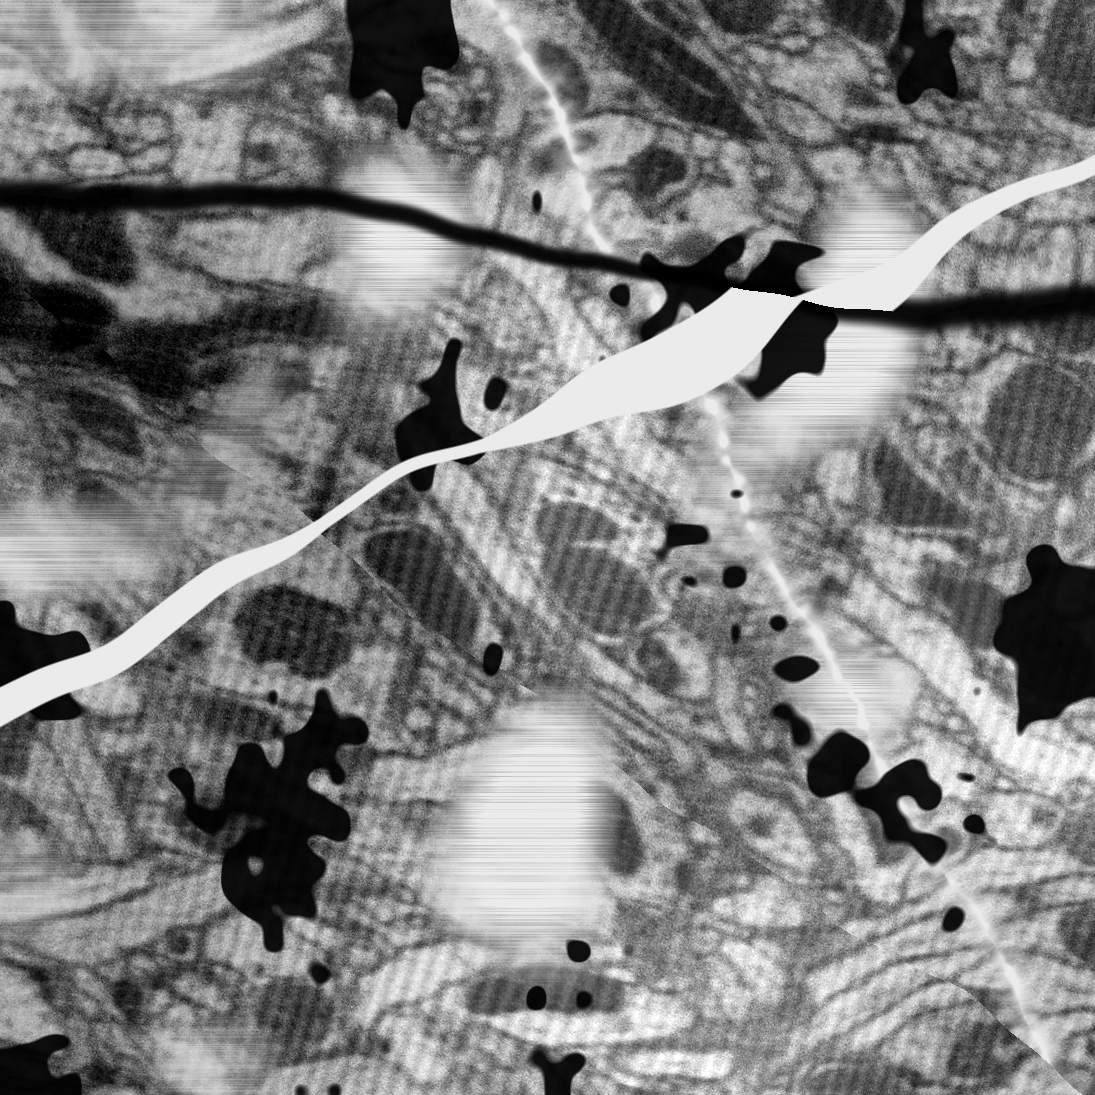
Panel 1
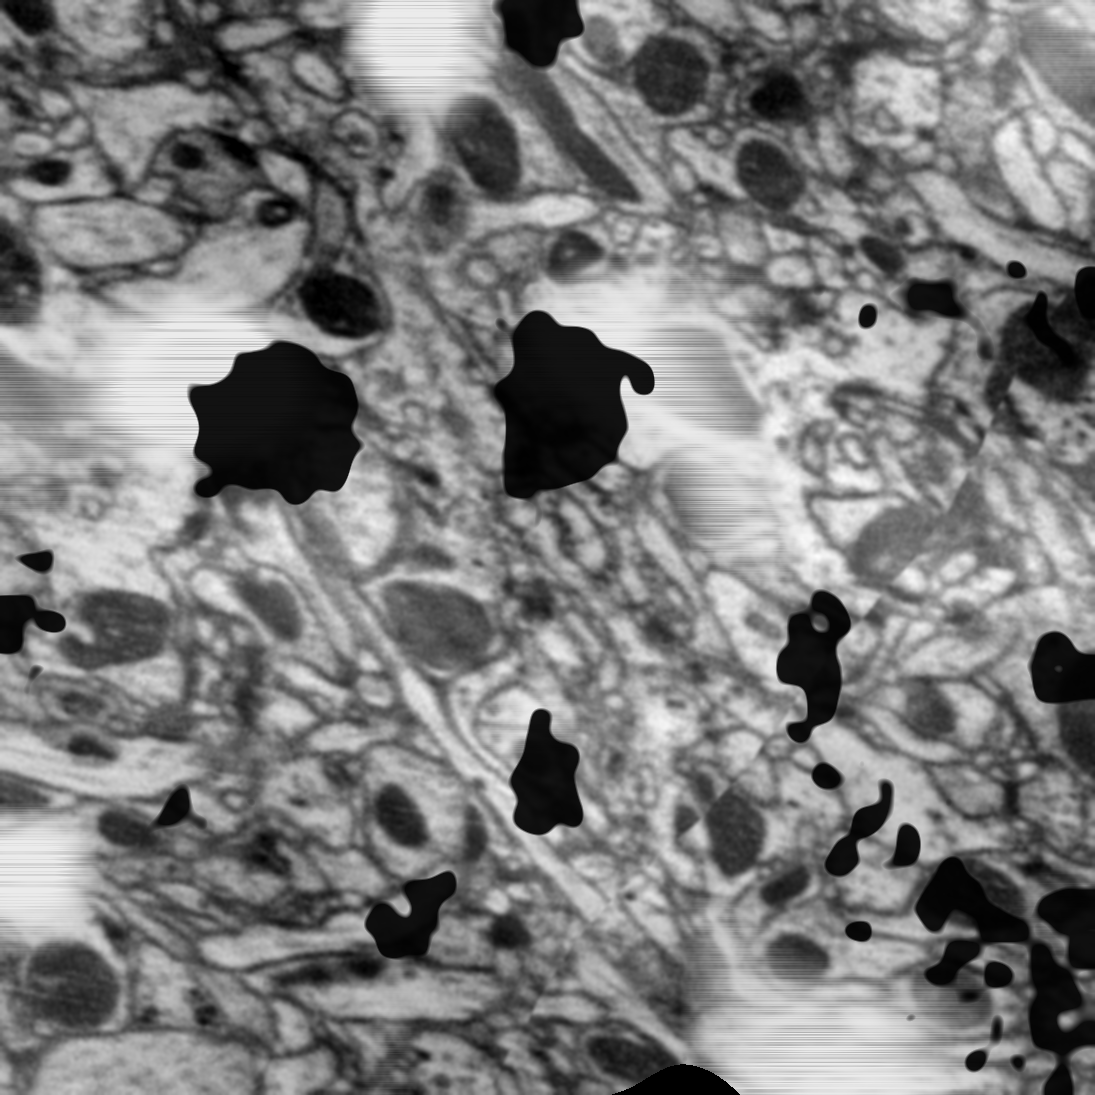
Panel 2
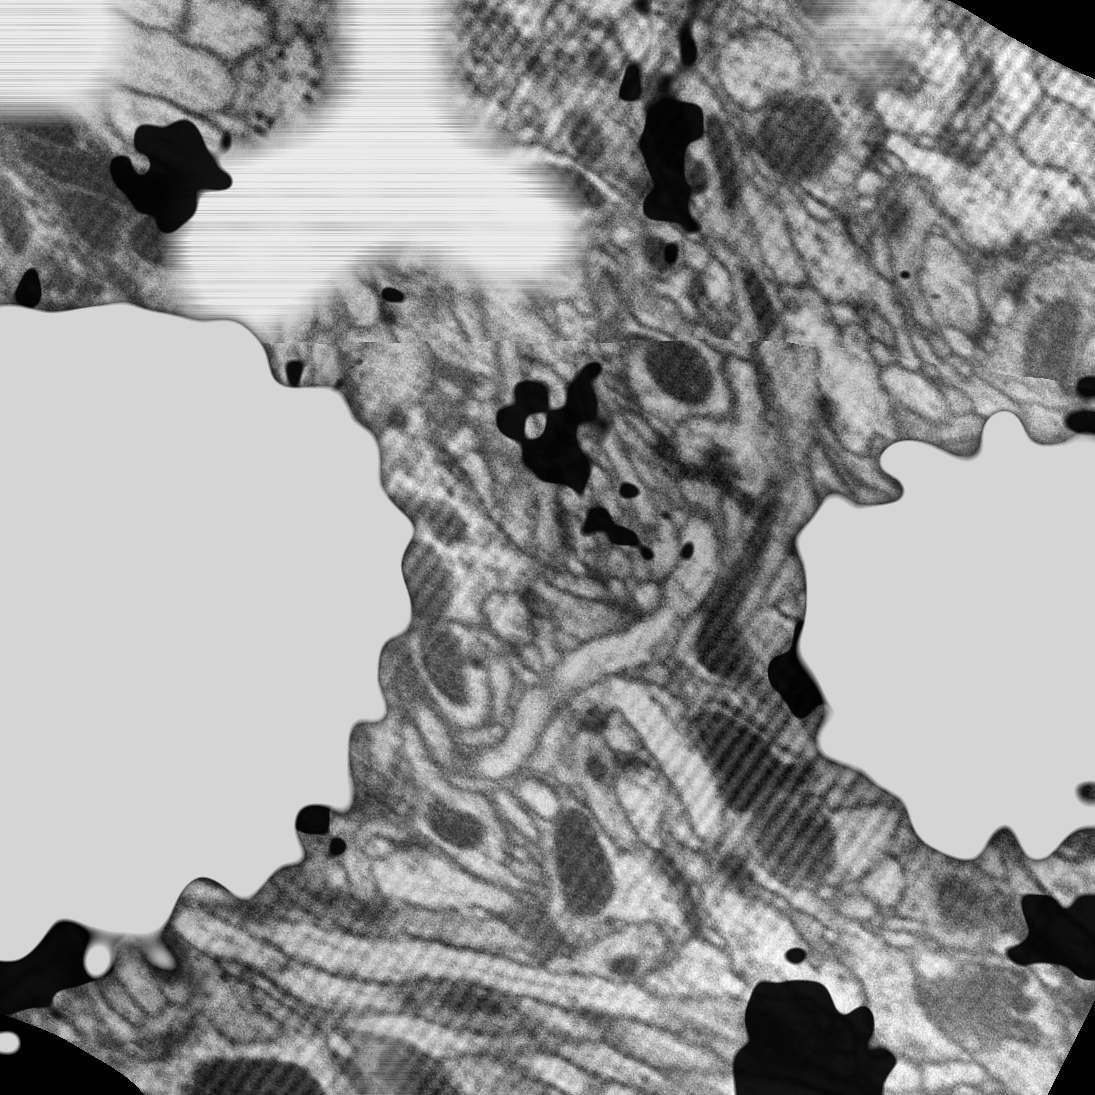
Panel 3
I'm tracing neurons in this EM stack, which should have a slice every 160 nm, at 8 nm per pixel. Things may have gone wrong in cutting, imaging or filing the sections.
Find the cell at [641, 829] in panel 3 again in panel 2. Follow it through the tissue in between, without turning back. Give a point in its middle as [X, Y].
[741, 750]

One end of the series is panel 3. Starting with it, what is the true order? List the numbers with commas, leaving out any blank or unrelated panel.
3, 1, 2

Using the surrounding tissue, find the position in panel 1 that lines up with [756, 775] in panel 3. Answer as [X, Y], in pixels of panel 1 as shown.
[991, 616]

